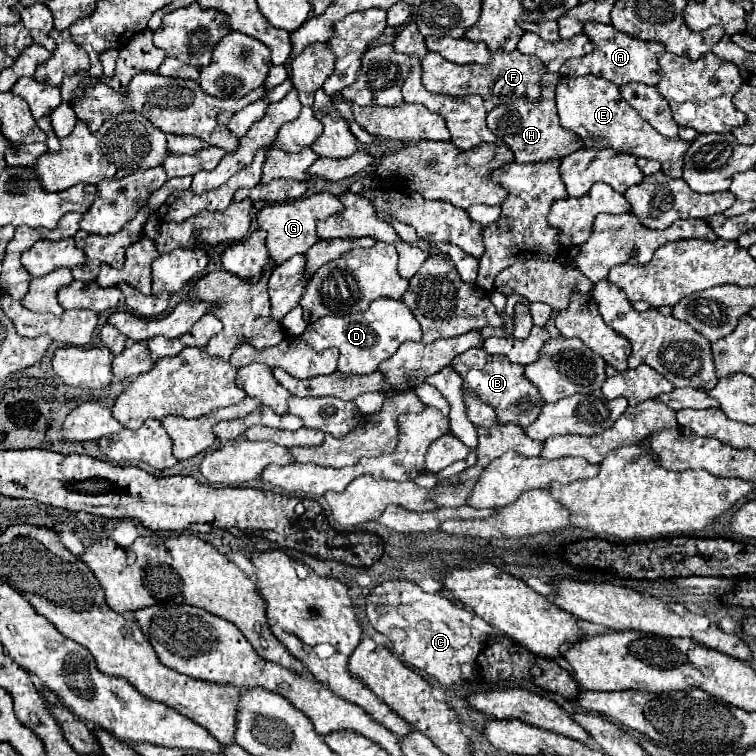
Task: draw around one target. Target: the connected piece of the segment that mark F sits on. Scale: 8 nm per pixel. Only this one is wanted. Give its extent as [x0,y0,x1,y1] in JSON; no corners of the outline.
[422,50,546,106]

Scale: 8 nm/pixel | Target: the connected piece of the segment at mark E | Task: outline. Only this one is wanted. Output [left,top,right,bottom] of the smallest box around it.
[556,76,690,180]

